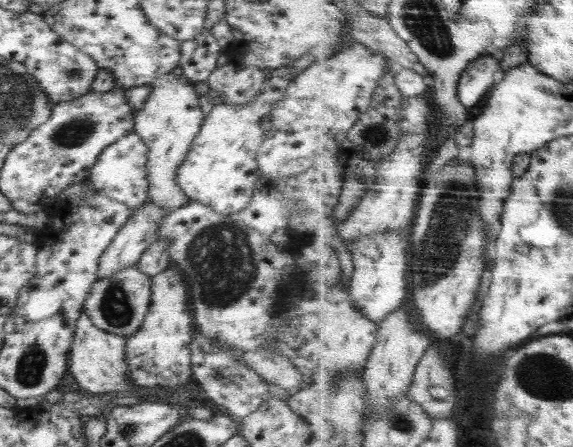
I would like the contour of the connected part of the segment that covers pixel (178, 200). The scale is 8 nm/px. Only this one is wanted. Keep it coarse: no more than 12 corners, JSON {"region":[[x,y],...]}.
{"region":[[159,73],[136,113],[147,199],[189,201],[175,175],[206,121],[195,83]]}

